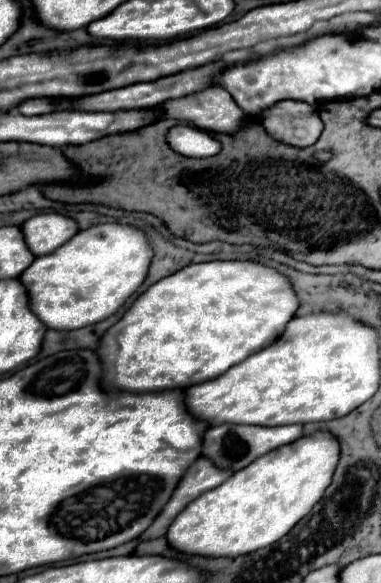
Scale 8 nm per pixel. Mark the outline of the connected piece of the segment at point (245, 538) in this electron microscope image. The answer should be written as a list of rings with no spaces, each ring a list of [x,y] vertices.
[[[326,434],[302,436],[290,446],[282,446],[258,458],[258,462],[252,462],[250,466],[234,472],[224,484],[208,490],[206,494],[190,502],[170,524],[166,540],[180,554],[204,558],[236,558],[250,554],[252,550],[270,546],[272,542],[282,538],[282,534],[286,534],[300,518],[304,518],[312,510],[314,502],[318,502],[318,498],[322,498],[322,490],[330,486],[334,462],[338,462],[338,442],[326,438]]]

